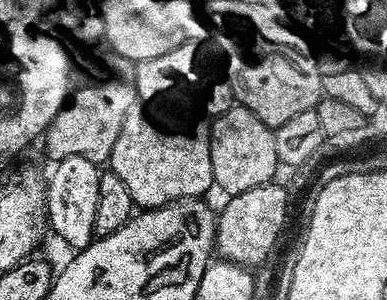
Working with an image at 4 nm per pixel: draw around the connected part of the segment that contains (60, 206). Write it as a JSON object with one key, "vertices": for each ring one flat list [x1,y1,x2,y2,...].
{"vertices":[[66,156,55,163,52,175,47,175,44,191,46,222,62,241,79,252,87,248,96,238,94,212,98,204,98,184,102,173,97,163,86,160,86,156]]}

